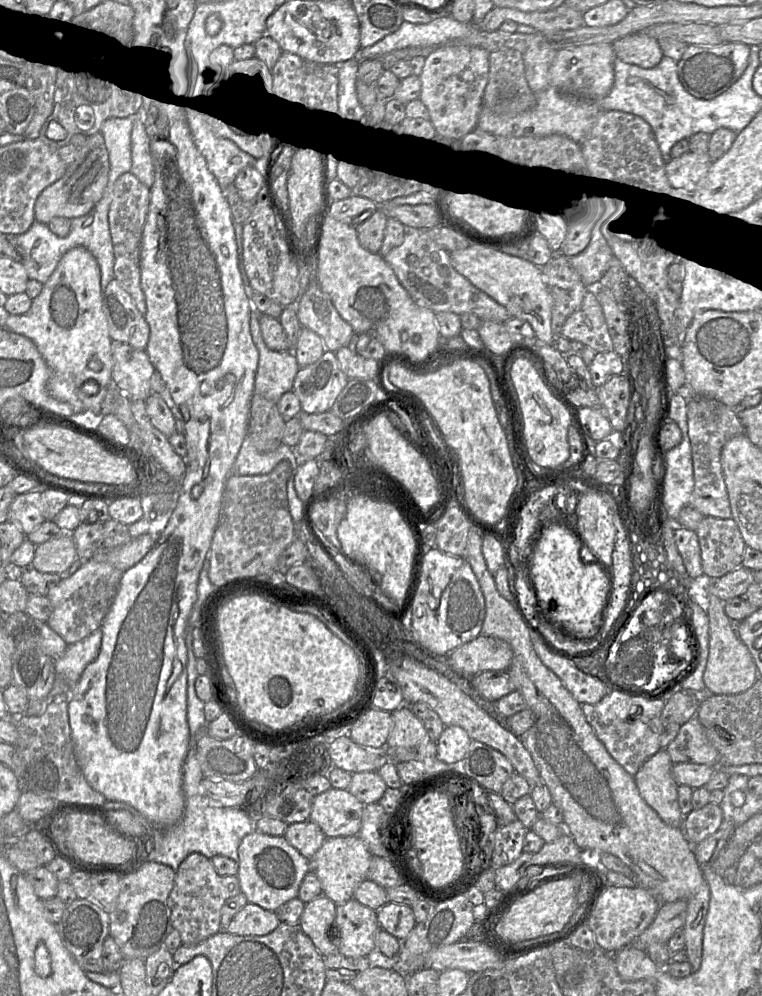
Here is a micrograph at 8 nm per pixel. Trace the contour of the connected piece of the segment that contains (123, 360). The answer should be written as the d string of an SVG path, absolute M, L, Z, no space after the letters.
M113 341L112 356L113 384L131 399L145 401L152 393L150 382L156 371L146 350L136 349L127 343Z

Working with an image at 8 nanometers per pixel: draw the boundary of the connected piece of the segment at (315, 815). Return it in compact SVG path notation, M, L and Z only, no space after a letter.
M330 788L314 796L309 821L317 824L327 838L358 835L364 805L348 790Z

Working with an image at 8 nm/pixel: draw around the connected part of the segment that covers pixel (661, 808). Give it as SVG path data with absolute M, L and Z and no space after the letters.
M665 749L648 758L634 775L640 795L667 825L683 830L685 816L678 804L678 784L672 776L670 756Z

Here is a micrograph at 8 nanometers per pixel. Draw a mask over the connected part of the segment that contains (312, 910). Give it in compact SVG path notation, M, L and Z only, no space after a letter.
M322 894L305 903L299 921L302 930L323 957L339 953L337 946L331 942L330 933L331 924L336 918L336 908L337 904Z

